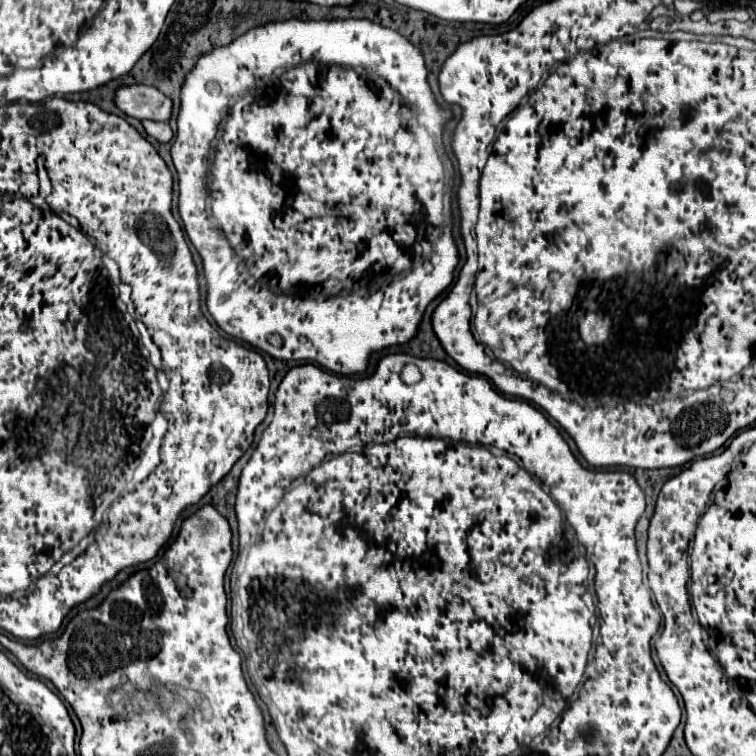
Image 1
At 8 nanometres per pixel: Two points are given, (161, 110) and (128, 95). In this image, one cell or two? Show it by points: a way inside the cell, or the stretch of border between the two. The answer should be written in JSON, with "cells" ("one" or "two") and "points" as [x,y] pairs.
{"cells":"one","points":[[153,107]]}

